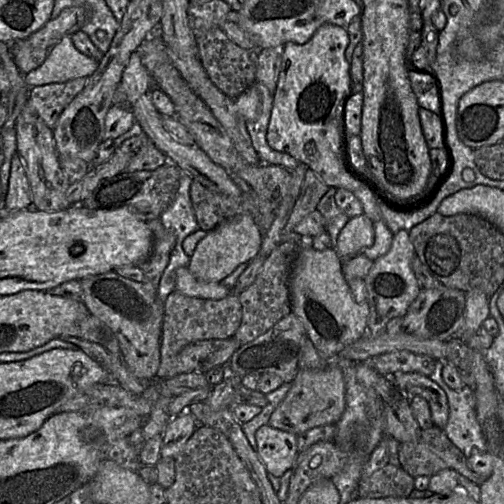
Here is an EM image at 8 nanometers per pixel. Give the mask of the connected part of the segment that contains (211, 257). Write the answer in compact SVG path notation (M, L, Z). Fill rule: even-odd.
M238 214L206 233L195 247L187 268L198 280L220 282L237 266L250 262L258 254L261 242L261 231L253 217L249 214Z

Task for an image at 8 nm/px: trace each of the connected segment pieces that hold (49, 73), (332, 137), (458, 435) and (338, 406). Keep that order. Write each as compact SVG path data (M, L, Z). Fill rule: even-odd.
M70 35L63 36L49 50L44 62L24 75L24 83L29 88L62 83L78 77L90 76L99 61L91 58L74 46Z
M324 24L306 43L288 42L283 45L266 139L273 150L287 153L313 170L328 187L344 188L359 199L363 213L373 222L375 232L374 243L361 254L375 261L389 251L394 234L385 224L372 192L345 170L340 159L340 110L344 99L353 93L350 62L345 57L348 44L346 28Z
M436 360L434 371L430 379L437 383L447 396L448 420L443 431L451 442L457 446L468 458L474 454L481 454L487 451L487 443L482 433L481 426L476 418L475 397L471 387L463 387L461 390L453 390L442 379L444 361Z
M328 362L320 369L299 369L290 390L271 414L268 424L295 435L314 427L335 424L346 408L346 389L342 369L331 364Z

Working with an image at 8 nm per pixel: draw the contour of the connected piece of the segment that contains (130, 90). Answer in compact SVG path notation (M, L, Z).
M133 52L123 70L119 88L127 96L129 108L135 105L140 96L154 87L154 80L143 66L138 52Z

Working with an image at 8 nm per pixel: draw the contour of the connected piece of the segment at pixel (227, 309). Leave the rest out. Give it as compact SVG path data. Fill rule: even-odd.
M177 290L171 292L163 303L161 358L176 357L187 345L209 339L232 338L242 320L239 294L231 293L219 300L190 297Z

